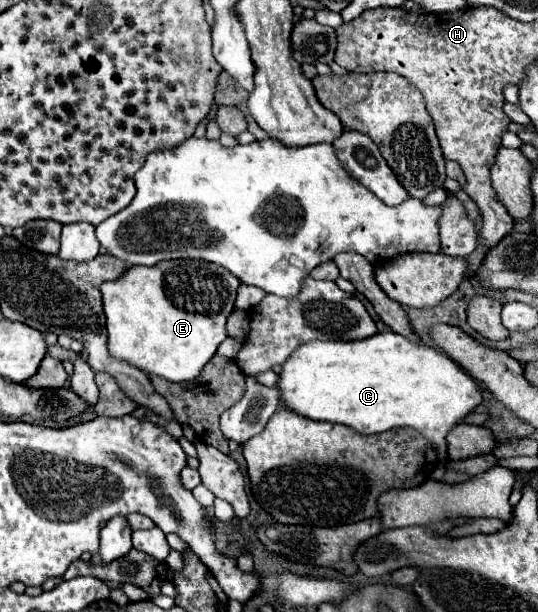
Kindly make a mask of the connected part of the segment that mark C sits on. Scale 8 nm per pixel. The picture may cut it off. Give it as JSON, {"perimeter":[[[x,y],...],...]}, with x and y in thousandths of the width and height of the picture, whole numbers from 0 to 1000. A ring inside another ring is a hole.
{"perimeter":[[[727,539],[701,542],[697,549],[664,559],[567,562],[548,575],[548,582],[541,582],[541,588],[533,588],[533,595],[526,595],[519,614],[522,621],[515,634],[522,637],[522,657],[545,673],[578,686],[634,690],[660,699],[667,709],[704,709],[727,699],[768,699],[801,722],[820,755],[831,748],[827,712],[898,660],[898,644],[887,621],[875,618],[846,588],[797,562],[764,559]]]}

